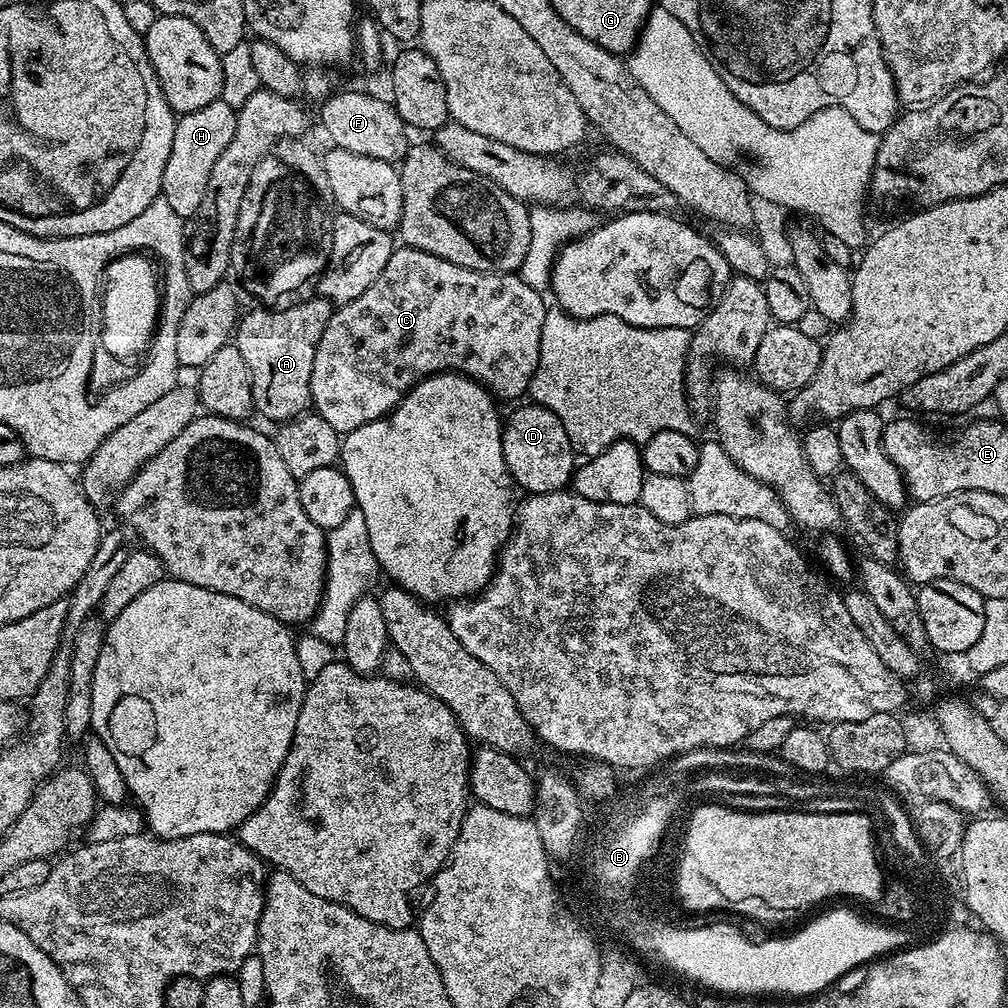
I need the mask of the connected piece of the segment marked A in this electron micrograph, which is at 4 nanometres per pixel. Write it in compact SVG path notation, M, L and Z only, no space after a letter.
M319 294L313 296L313 300L289 308L256 306L260 308L245 311L236 325L234 342L242 350L246 366L250 366L252 407L268 420L294 420L312 408L310 374L314 370L314 354L318 342L322 342L322 330L334 311L332 301Z

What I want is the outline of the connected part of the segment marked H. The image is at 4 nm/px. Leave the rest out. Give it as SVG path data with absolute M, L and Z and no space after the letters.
M222 99L202 106L202 110L183 113L176 121L174 142L170 145L170 158L166 158L166 170L162 170L160 196L170 202L174 214L181 218L195 217L202 198L206 198L206 186L214 170L214 162L226 150L230 138L234 138L237 109L231 108Z

